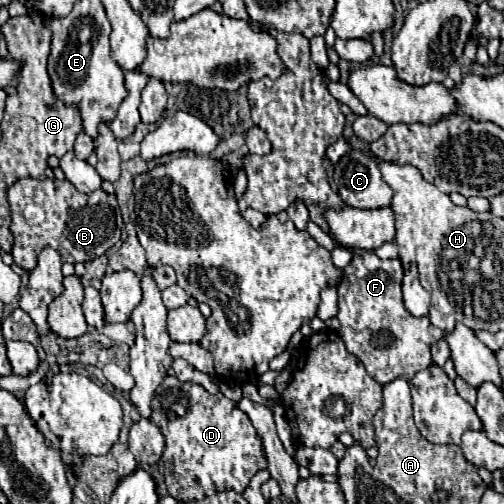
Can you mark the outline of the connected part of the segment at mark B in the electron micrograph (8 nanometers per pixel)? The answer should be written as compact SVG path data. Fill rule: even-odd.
M22 178L14 186L10 186L8 202L12 212L10 230L16 238L12 256L14 262L28 272L36 268L36 258L46 246L52 246L64 262L90 262L106 254L120 240L120 230L124 226L116 196L108 196L104 190L82 194L68 180ZM28 204L36 204L44 210L44 222L30 224L24 218L24 210Z

